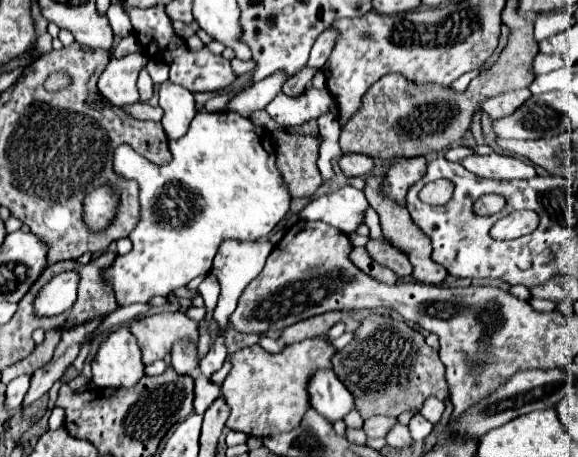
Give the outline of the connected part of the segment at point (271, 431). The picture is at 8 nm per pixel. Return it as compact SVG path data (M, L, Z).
M320 335L292 343L280 353L268 353L260 345L252 345L228 355L232 371L222 383L222 397L230 407L226 427L260 439L296 429L310 409L308 379L312 379L312 371L322 371L324 367L332 369L332 355L336 355L336 347Z

